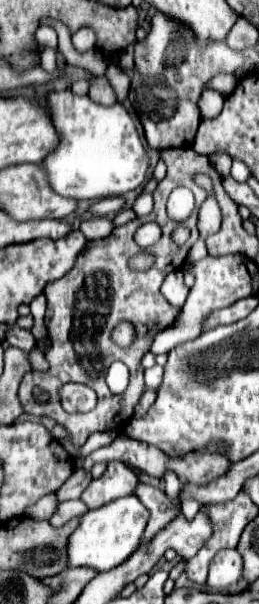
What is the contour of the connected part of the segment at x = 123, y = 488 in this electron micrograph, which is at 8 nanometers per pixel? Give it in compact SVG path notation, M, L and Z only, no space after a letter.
M112 461L112 463L108 463L108 469L104 471L104 475L94 479L84 489L80 499L84 501L84 505L88 509L98 509L120 497L134 495L136 483L140 483L140 479L128 465L124 465L120 461Z

